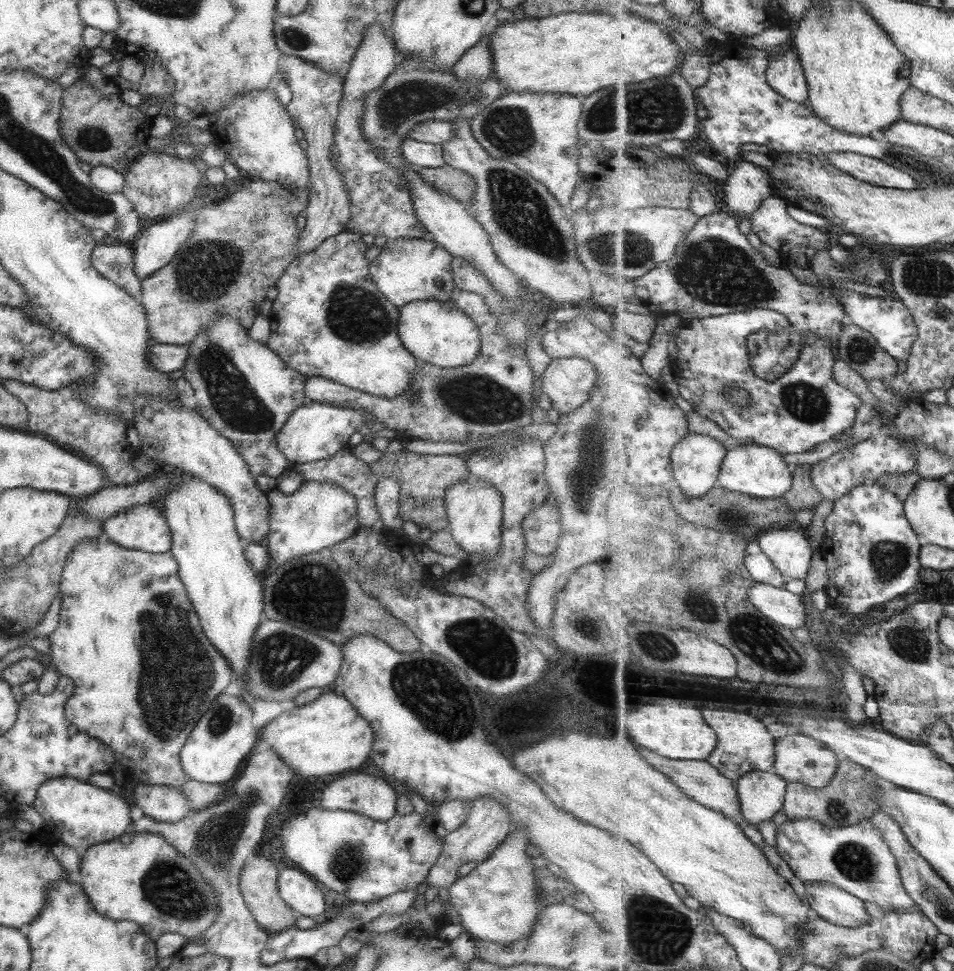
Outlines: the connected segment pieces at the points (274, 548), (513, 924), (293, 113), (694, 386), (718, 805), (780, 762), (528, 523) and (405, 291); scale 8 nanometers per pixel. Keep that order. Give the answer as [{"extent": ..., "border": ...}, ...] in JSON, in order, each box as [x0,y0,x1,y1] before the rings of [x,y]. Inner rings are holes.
[{"extent":[263,481,358,566],"border":[[[303,481],[291,494],[284,495],[276,488],[266,494],[270,511],[268,532],[263,541],[269,566],[285,564],[297,556],[317,553],[351,537],[358,530],[356,500],[346,490],[331,483]]]},{"extent":[446,830,539,943],"border":[[[511,830],[506,839],[502,841],[502,843],[494,849],[494,851],[483,861],[477,863],[475,868],[470,871],[467,875],[459,877],[457,880],[453,881],[453,884],[447,888],[448,897],[446,899],[447,906],[453,906],[461,918],[460,925],[463,928],[463,931],[466,931],[473,939],[477,939],[480,941],[494,942],[494,943],[512,943],[514,940],[523,939],[528,937],[528,932],[532,930],[532,924],[535,922],[538,906],[536,905],[537,900],[539,900],[536,888],[536,882],[533,879],[533,871],[534,867],[529,863],[531,859],[530,856],[524,851],[524,848],[528,846],[528,842],[526,838],[524,838],[524,832],[522,830]]]},{"extent":[268,56,349,255],"border":[[[282,56],[280,70],[269,82],[268,89],[274,90],[279,79],[285,81],[291,93],[290,101],[284,110],[294,125],[303,132],[305,139],[305,154],[308,166],[309,184],[305,211],[305,225],[297,233],[297,255],[313,252],[318,244],[338,232],[345,231],[349,220],[349,201],[345,193],[345,185],[341,183],[341,175],[336,171],[330,156],[333,135],[335,132],[338,106],[342,97],[343,79],[321,71],[321,68],[308,61],[293,57]]]},{"extent":[671,307,863,454],"border":[[[753,307],[723,316],[691,318],[678,332],[676,338],[678,351],[671,364],[671,370],[678,380],[680,396],[693,406],[693,410],[710,418],[736,440],[752,440],[758,445],[774,447],[782,454],[809,452],[820,444],[828,443],[835,434],[854,426],[858,408],[863,404],[860,396],[836,380],[833,369],[839,358],[829,341],[815,333],[809,333],[804,340],[798,362],[789,372],[781,376],[777,383],[770,383],[764,377],[760,377],[751,364],[748,349],[749,334],[759,330],[767,330],[771,334],[789,333],[791,328],[792,322],[788,316],[768,308]],[[728,386],[744,388],[750,394],[750,405],[740,407],[733,404],[726,393]]]},{"extent":[639,747,741,820],"border":[[[639,747],[639,749],[641,756],[644,756],[645,760],[649,761],[649,764],[652,764],[656,769],[660,769],[662,773],[672,777],[672,779],[697,802],[704,804],[707,808],[715,809],[717,812],[723,813],[724,816],[731,817],[734,820],[740,820],[741,801],[737,790],[737,783],[727,778],[724,774],[721,774],[718,768],[709,764],[706,760],[675,760],[661,756],[649,748]]]},{"extent":[774,734,840,788],"border":[[[791,734],[776,741],[776,763],[774,771],[789,783],[803,783],[815,788],[825,788],[832,783],[840,767],[839,755],[825,743],[812,736]]]},{"extent":[521,494,561,557],"border":[[[548,494],[545,502],[521,521],[521,538],[525,542],[525,550],[549,557],[556,550],[560,534],[561,522],[556,502]]]},{"extent":[368,238,454,306],"border":[[[401,238],[386,242],[379,255],[368,262],[368,275],[381,296],[393,306],[403,306],[414,300],[448,301],[454,287],[450,273],[452,256],[429,238]]]}]

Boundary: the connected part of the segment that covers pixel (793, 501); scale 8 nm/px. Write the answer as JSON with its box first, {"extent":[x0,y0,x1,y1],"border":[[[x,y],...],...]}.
{"extent":[783,465,824,511],"border":[[[798,465],[793,469],[793,474],[792,490],[783,497],[796,511],[813,509],[824,496],[814,483],[810,465]]]}

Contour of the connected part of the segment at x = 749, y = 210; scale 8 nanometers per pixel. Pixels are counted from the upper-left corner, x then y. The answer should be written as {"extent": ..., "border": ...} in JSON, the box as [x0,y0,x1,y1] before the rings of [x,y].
{"extent":[725,160,777,218],"border":[[[745,160],[737,162],[725,184],[726,206],[740,218],[749,217],[765,198],[777,195],[766,169]]]}

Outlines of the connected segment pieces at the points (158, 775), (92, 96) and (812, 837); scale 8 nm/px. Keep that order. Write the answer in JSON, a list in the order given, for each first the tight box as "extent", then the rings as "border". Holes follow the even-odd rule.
[{"extent":[46,537,231,806],"border":[[[98,537],[97,540],[85,540],[84,543],[77,544],[77,546],[73,547],[73,552],[69,554],[68,559],[65,560],[65,566],[63,568],[63,572],[60,573],[60,579],[59,579],[59,586],[58,586],[58,594],[61,595],[61,600],[59,600],[59,618],[57,626],[53,629],[53,632],[50,632],[46,637],[49,641],[49,652],[46,655],[47,663],[46,665],[52,667],[55,672],[59,675],[66,676],[73,684],[73,692],[69,695],[69,698],[65,701],[65,704],[63,704],[63,710],[64,710],[64,717],[66,720],[71,723],[79,732],[85,733],[87,736],[90,736],[91,738],[94,738],[95,740],[98,740],[105,748],[109,749],[114,756],[114,761],[112,764],[112,768],[110,768],[109,771],[106,772],[106,774],[111,775],[114,778],[114,789],[113,791],[116,791],[117,794],[121,796],[121,798],[130,806],[134,806],[133,804],[133,798],[132,798],[132,788],[133,785],[163,785],[163,786],[180,786],[184,783],[184,780],[186,779],[185,773],[182,771],[182,766],[180,765],[179,760],[179,751],[180,748],[183,746],[184,740],[187,738],[187,735],[189,732],[191,732],[191,729],[195,726],[197,719],[203,714],[203,712],[206,711],[206,708],[215,700],[216,696],[231,690],[231,670],[227,668],[227,662],[225,662],[225,659],[223,656],[219,654],[215,650],[215,647],[208,642],[208,640],[205,638],[205,635],[202,634],[202,630],[200,629],[200,624],[198,623],[198,618],[196,617],[196,614],[194,613],[193,607],[190,606],[189,600],[187,599],[187,596],[185,595],[185,590],[183,589],[183,585],[181,584],[181,581],[179,580],[179,577],[177,576],[177,565],[175,563],[175,560],[173,560],[172,555],[167,552],[163,554],[150,554],[149,552],[141,552],[137,550],[128,550],[123,547],[117,546],[117,544],[113,544],[113,542],[110,542],[104,537]],[[118,760],[127,760],[128,762],[126,764],[119,764]],[[123,780],[127,782],[127,788],[124,787],[123,790],[118,789],[118,786],[120,784],[123,784]]]},{"extent":[57,77,152,174],"border":[[[79,77],[60,94],[61,112],[57,127],[65,146],[79,161],[91,168],[107,166],[125,174],[132,158],[124,152],[144,142],[148,138],[148,128],[152,118],[144,114],[142,107],[131,107],[121,101],[120,93],[103,96],[93,92],[91,86]]]},{"extent":[776,819,920,913],"border":[[[787,819],[777,827],[776,849],[804,883],[835,884],[865,902],[874,902],[886,913],[920,908],[904,887],[893,849],[871,819],[848,827],[830,827],[815,819]]]}]

